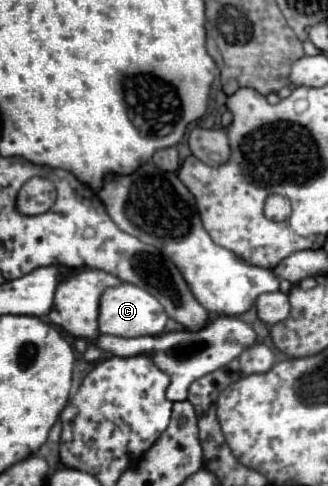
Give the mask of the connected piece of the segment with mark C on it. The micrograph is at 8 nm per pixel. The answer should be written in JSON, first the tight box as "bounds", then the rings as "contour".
{"bounds":[99,283,167,337],"contour":[[[121,283],[117,287],[107,287],[99,303],[99,333],[117,335],[117,337],[141,337],[141,335],[159,335],[167,323],[167,313],[161,303],[147,293],[145,289]]]}

